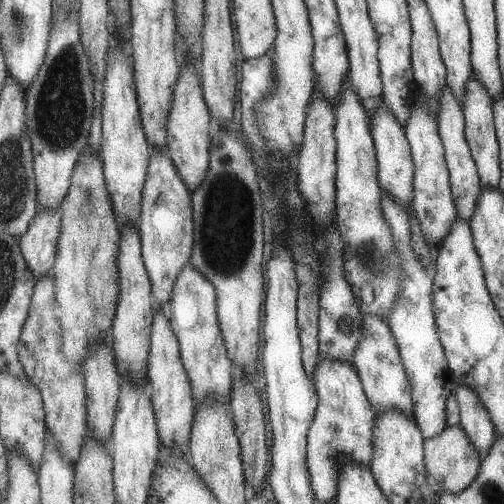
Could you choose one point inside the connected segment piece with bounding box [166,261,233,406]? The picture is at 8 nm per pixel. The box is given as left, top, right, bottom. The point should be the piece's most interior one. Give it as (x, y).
(191, 309)

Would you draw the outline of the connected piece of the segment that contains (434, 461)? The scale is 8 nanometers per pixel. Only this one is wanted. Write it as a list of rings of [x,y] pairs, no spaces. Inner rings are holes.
[[[459,425],[446,426],[435,437],[425,439],[422,443],[422,454],[424,482],[436,496],[462,492],[477,476],[481,462],[478,451]]]

